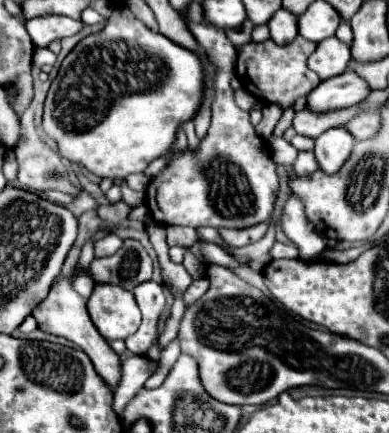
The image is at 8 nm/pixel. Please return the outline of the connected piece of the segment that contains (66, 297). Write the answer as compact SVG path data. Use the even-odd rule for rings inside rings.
M72 271L68 277L60 277L54 281L54 285L50 287L50 293L46 299L42 299L34 309L32 309L32 317L36 319L38 327L44 333L52 333L52 335L62 335L66 339L70 339L72 343L76 343L94 363L96 371L100 377L104 377L104 381L114 389L118 379L120 379L120 357L112 351L112 347L106 343L106 339L98 333L98 329L94 327L94 323L90 321L90 315L86 311L86 303L88 297L94 289L94 279L90 277L88 271Z

